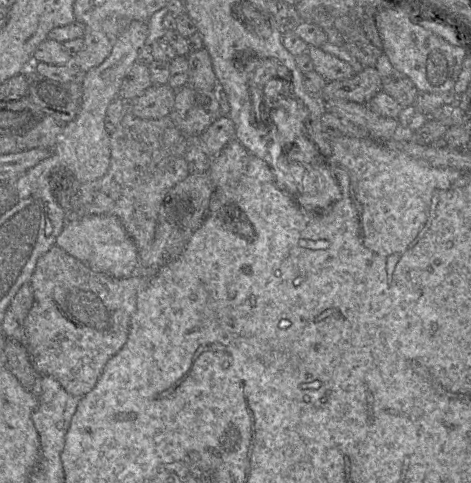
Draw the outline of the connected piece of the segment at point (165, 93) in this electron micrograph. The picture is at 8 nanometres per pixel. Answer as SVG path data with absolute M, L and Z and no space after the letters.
M152 85L141 95L127 102L128 108L138 118L160 119L169 116L176 90L166 85Z

